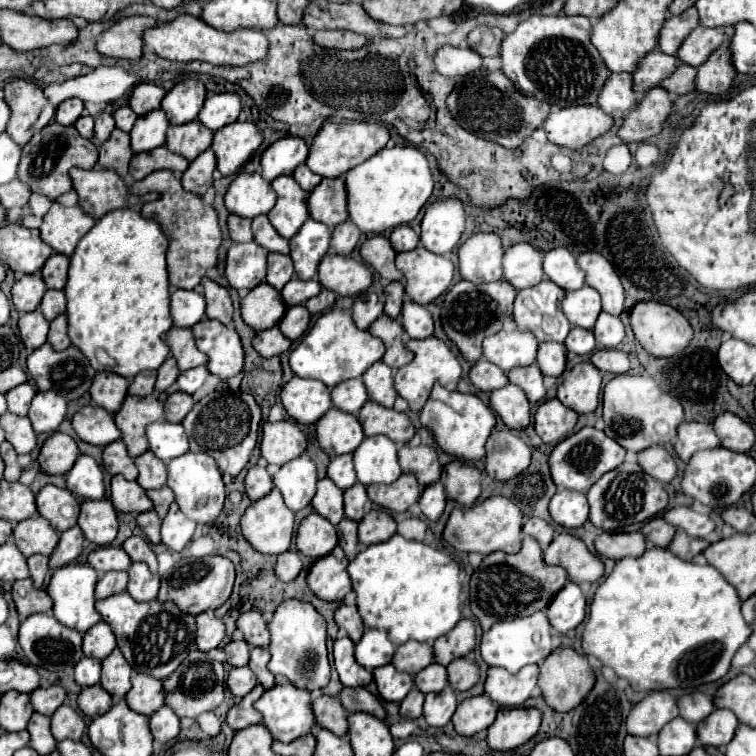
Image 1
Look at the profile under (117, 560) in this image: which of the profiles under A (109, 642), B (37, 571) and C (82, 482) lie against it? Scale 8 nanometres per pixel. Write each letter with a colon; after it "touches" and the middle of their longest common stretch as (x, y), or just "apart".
A: apart
B: apart
C: apart

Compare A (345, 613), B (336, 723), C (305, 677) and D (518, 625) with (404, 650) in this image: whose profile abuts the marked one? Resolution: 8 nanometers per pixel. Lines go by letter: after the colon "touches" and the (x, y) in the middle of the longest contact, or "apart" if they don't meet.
A: apart
B: apart
C: apart
D: apart

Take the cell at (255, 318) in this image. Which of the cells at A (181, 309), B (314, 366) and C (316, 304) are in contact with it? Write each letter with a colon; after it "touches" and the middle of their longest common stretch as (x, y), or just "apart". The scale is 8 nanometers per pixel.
A: apart
B: apart
C: apart

